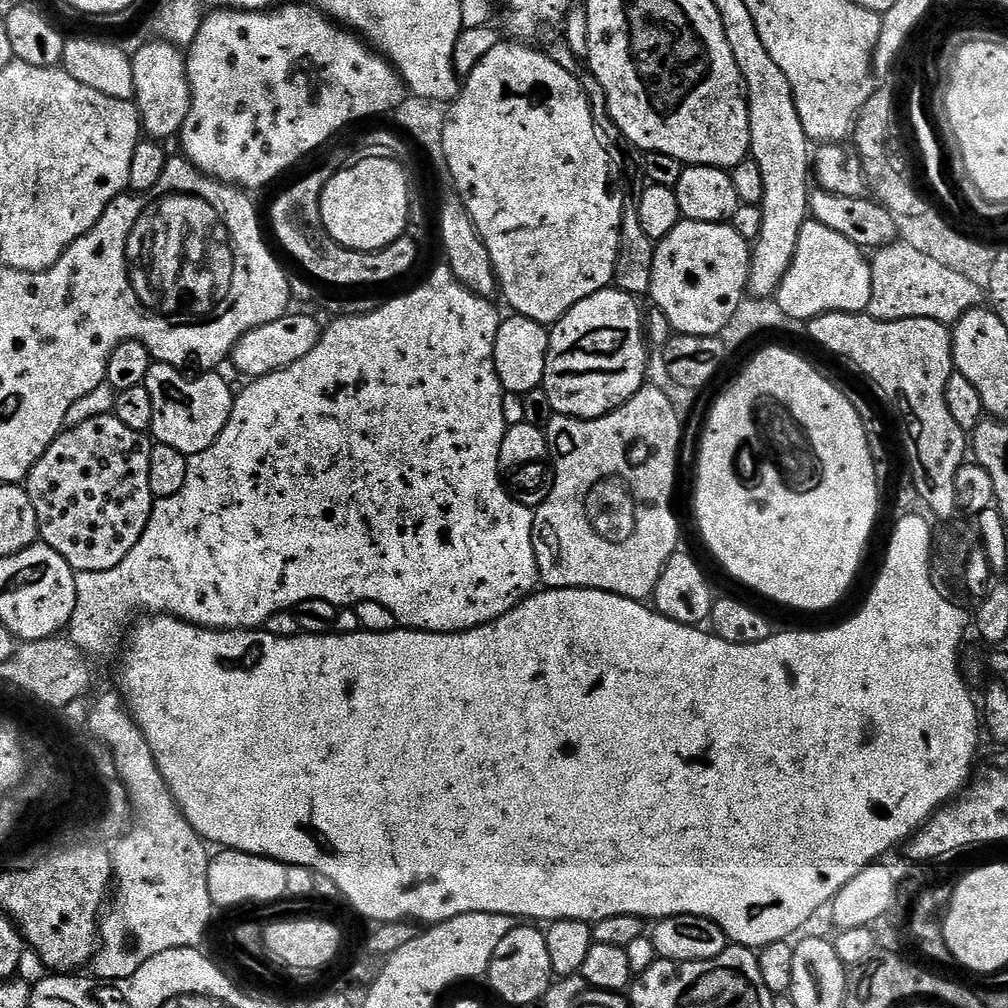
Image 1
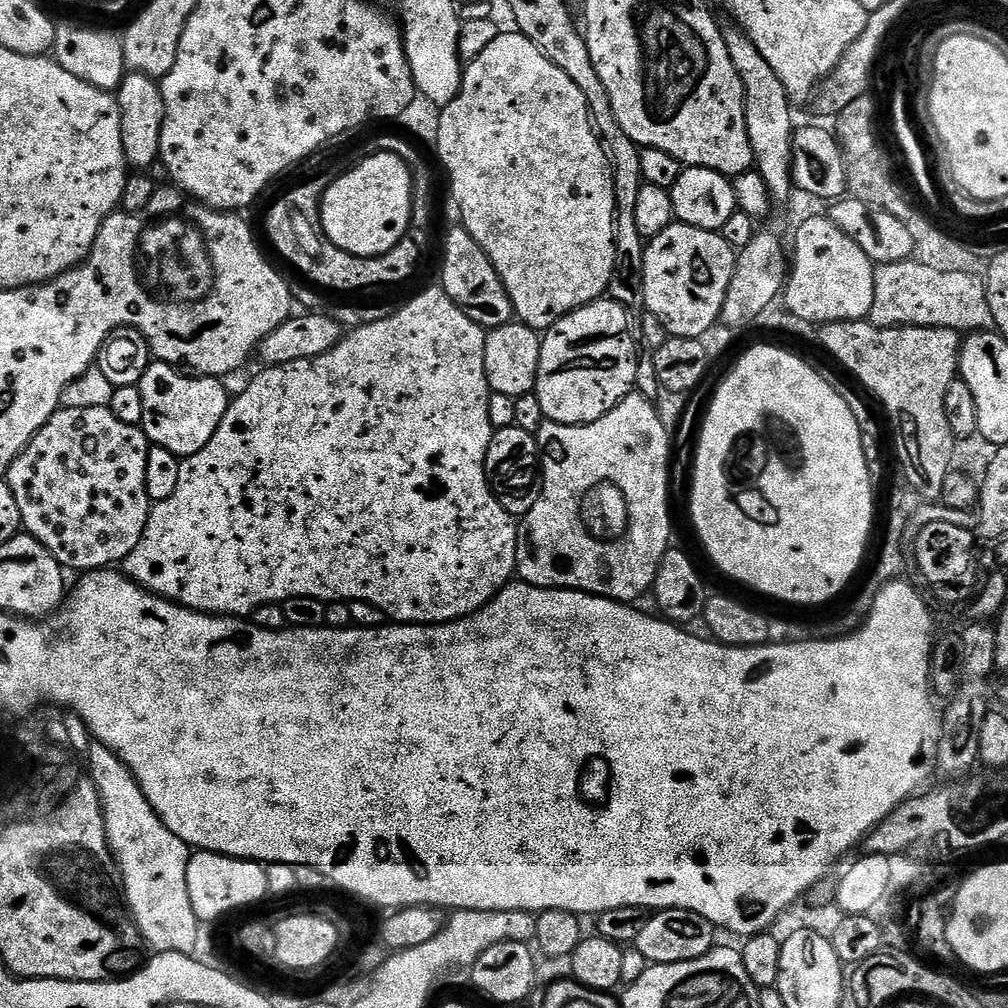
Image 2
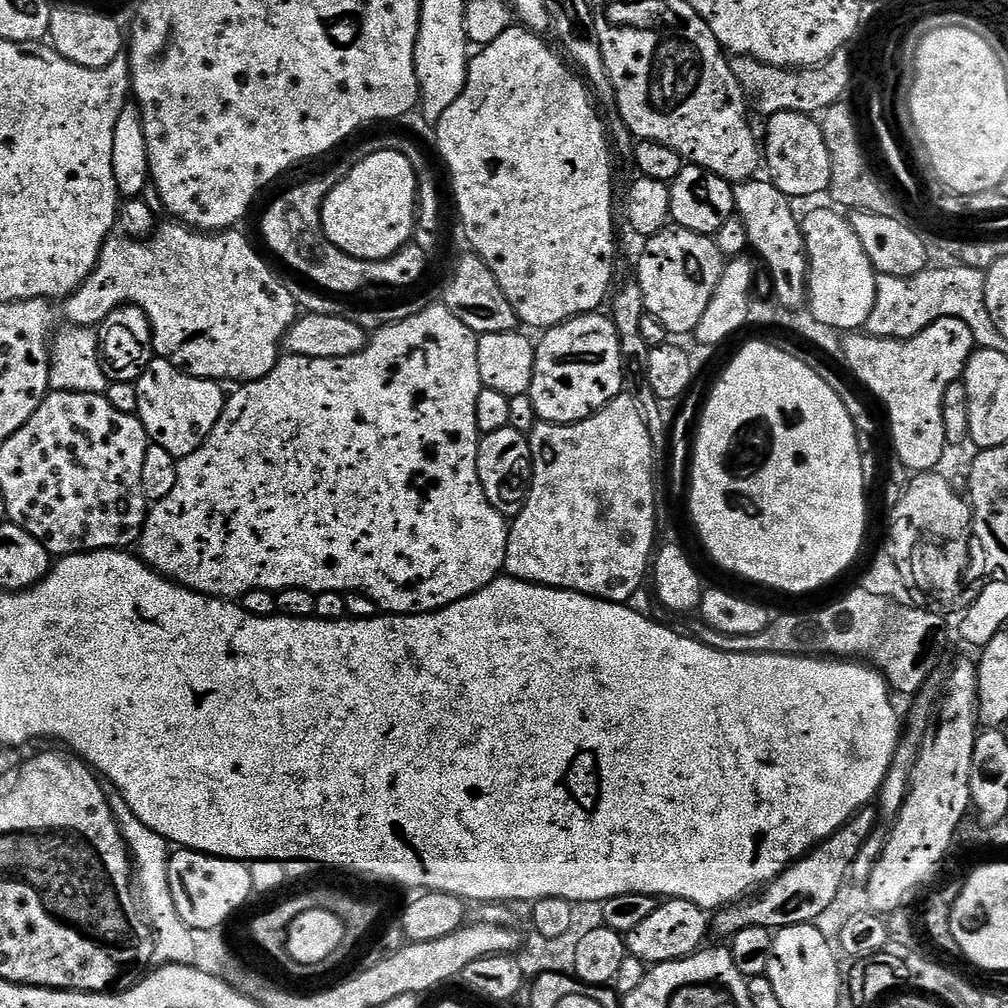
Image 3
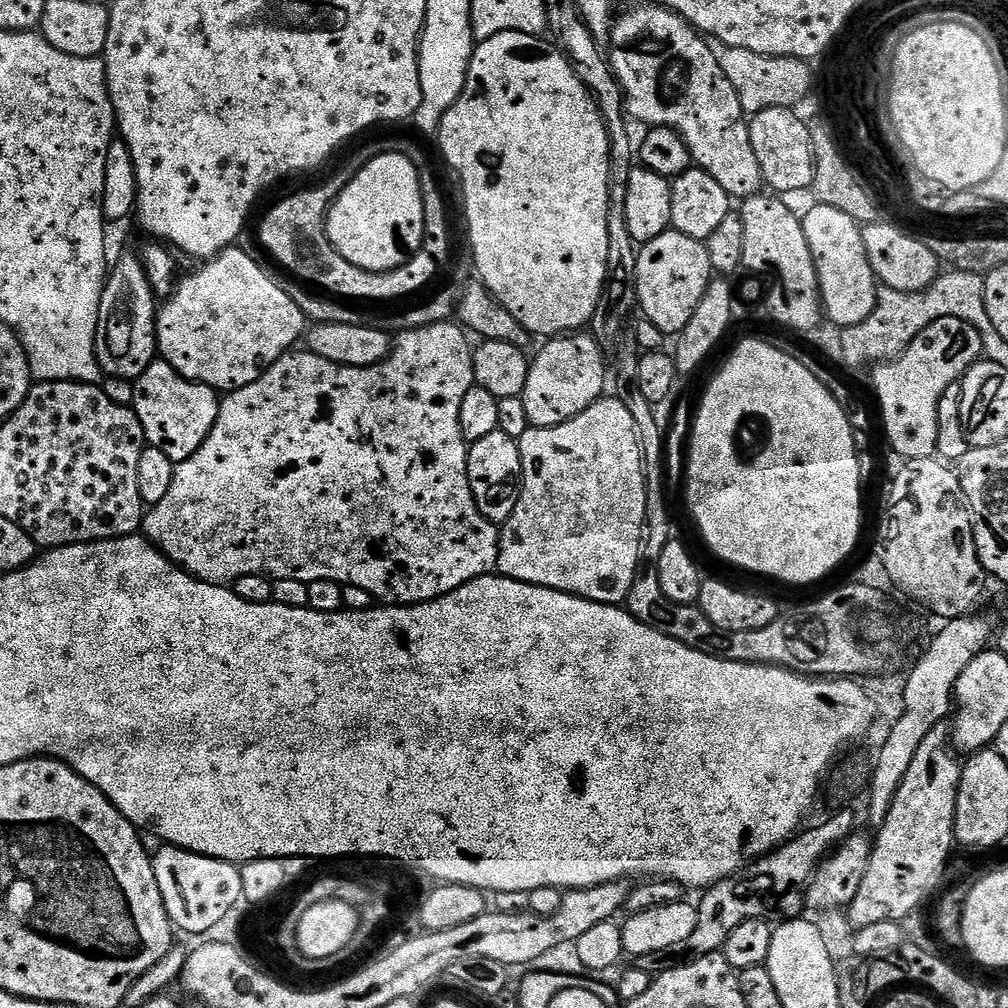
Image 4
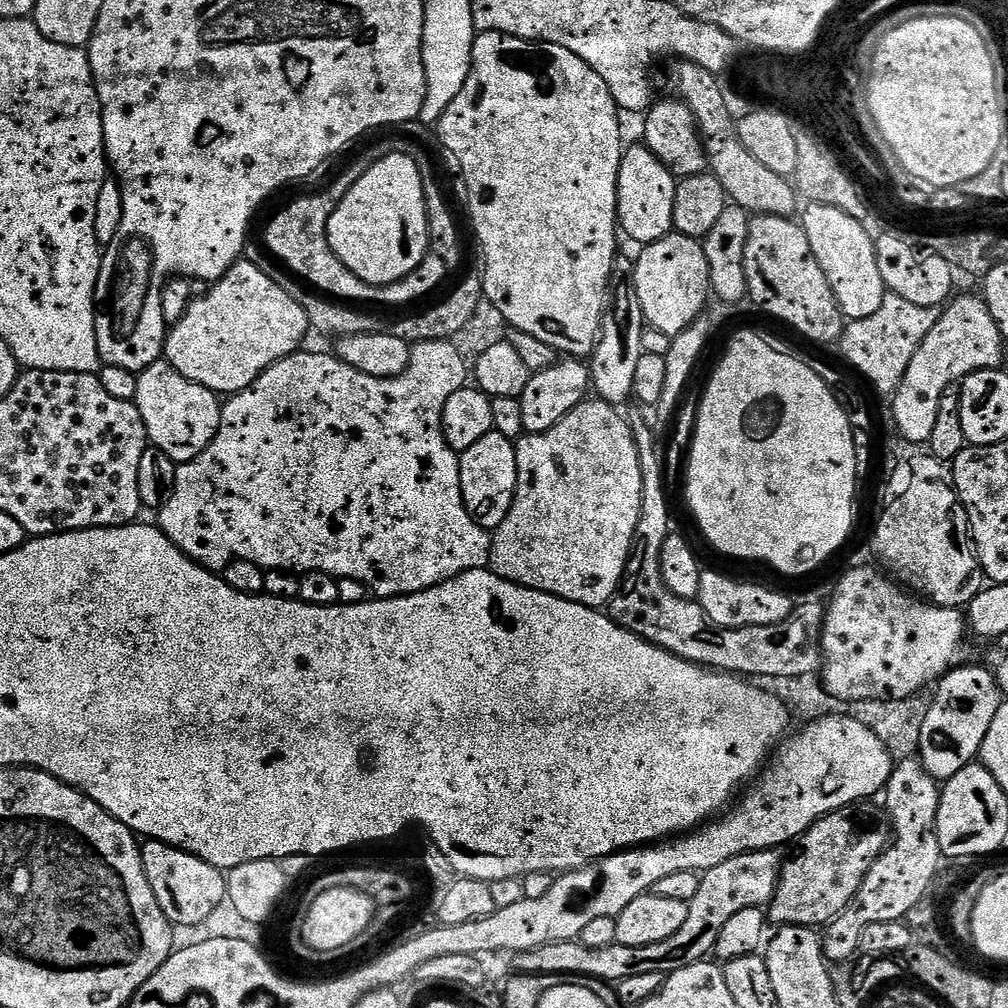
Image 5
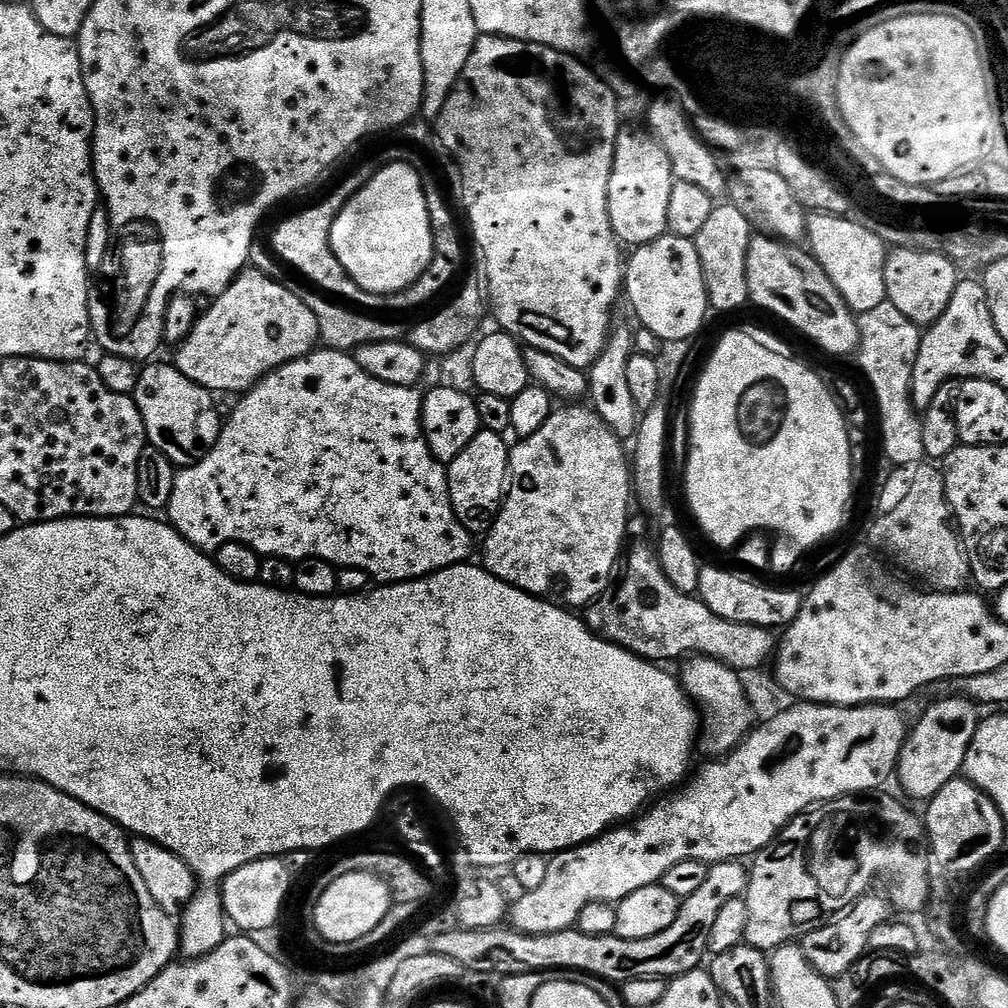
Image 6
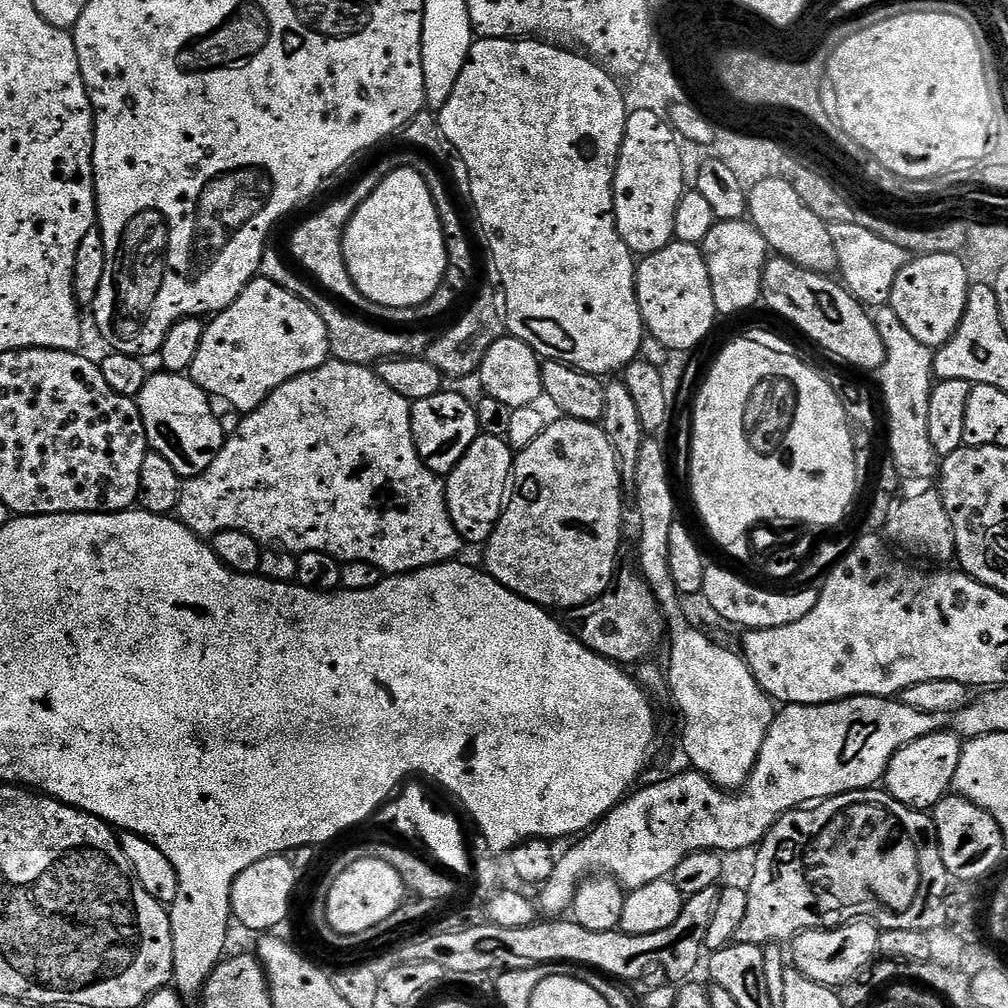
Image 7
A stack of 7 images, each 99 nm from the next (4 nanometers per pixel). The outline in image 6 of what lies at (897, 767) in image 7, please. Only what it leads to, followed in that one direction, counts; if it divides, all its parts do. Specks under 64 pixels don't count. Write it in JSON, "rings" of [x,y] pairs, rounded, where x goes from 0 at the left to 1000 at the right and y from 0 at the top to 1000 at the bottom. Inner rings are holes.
{"rings":[[[951,688],[941,689],[941,694],[933,694],[925,698],[917,706],[917,711],[909,718],[909,723],[900,727],[897,740],[893,744],[893,757],[891,759],[891,774],[893,778],[909,794],[920,796],[925,793],[938,776],[949,773],[956,761],[956,753],[962,744],[962,736],[966,732],[969,722],[974,713],[973,703],[962,694],[957,694]]]}

